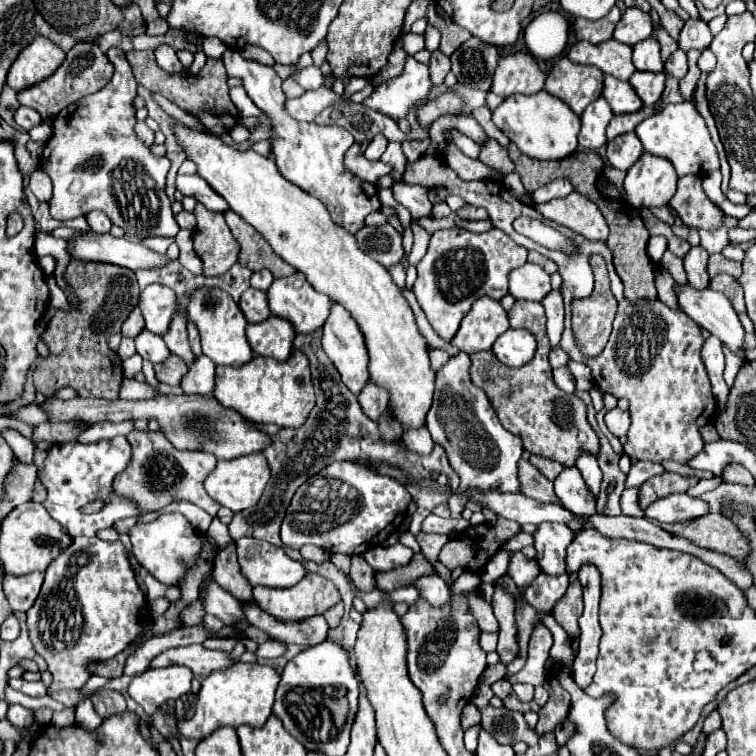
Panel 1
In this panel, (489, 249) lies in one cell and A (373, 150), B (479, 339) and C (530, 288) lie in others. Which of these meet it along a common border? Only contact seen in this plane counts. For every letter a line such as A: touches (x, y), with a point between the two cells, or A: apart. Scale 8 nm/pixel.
A: apart
B: touches (469, 310)
C: touches (510, 273)

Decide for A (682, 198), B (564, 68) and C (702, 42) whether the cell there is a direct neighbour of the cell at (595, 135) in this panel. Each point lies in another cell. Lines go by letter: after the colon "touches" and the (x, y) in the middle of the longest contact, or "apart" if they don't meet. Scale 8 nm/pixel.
A: apart
B: touches (588, 104)
C: apart

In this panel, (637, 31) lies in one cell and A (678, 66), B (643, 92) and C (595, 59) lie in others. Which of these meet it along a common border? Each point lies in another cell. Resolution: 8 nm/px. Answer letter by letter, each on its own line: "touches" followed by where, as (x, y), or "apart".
A: apart
B: apart
C: touches (622, 42)

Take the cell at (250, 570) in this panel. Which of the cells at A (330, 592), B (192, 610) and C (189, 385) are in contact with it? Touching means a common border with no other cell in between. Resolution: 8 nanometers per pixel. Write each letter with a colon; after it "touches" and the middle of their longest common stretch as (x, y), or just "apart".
A: touches (281, 587)
B: apart
C: apart

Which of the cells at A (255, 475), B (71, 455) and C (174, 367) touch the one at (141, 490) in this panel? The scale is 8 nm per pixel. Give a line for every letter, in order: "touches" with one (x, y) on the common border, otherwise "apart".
A: touches (205, 487)
B: touches (122, 472)
C: apart

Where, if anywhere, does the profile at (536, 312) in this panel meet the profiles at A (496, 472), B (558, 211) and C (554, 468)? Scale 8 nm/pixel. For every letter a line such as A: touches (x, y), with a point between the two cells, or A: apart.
A: touches (492, 404)
B: apart
C: touches (549, 458)

